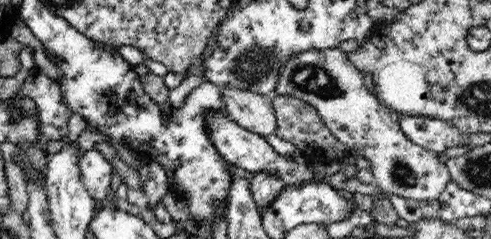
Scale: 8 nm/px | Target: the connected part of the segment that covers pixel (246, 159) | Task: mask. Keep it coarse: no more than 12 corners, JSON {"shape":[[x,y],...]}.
{"shape":[[207,111],[206,131],[233,166],[267,171],[284,185],[324,183],[341,163],[310,169],[281,157],[264,137],[221,111]]}

